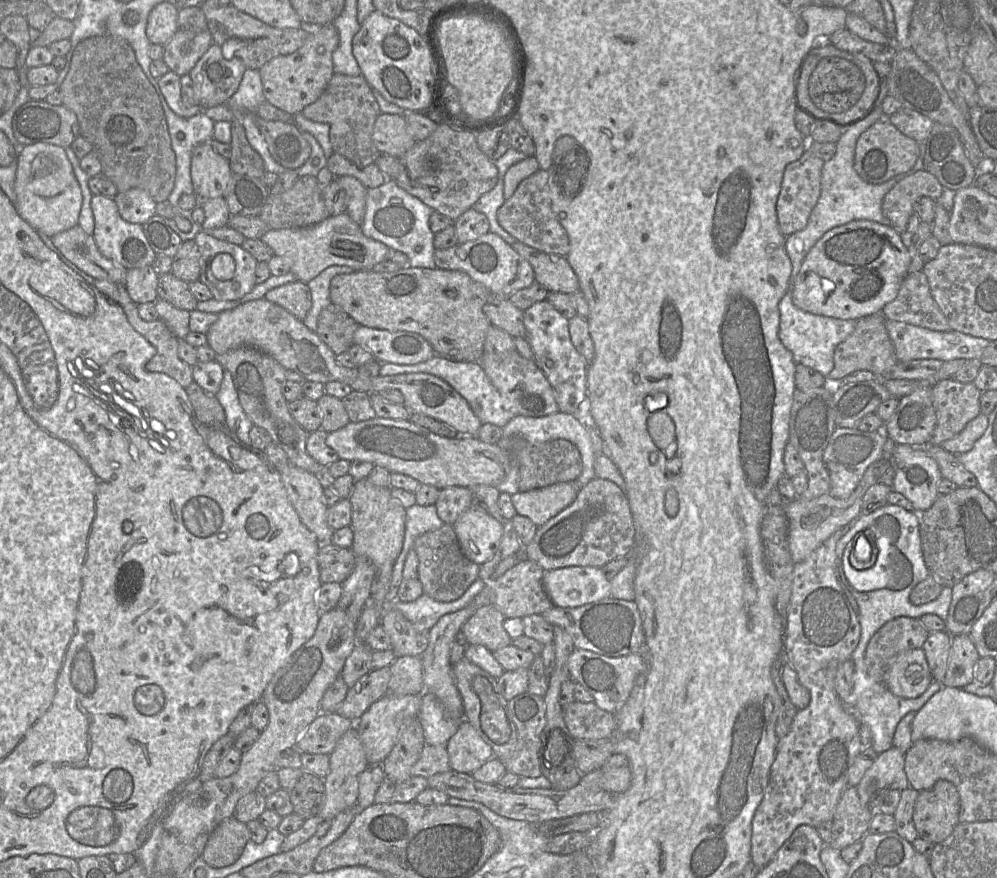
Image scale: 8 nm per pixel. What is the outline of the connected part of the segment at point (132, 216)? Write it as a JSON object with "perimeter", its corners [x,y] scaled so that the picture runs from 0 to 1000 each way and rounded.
{"perimeter":[[[141,214],[118,219],[114,229],[121,247],[130,254],[143,255],[156,245],[157,231]]]}

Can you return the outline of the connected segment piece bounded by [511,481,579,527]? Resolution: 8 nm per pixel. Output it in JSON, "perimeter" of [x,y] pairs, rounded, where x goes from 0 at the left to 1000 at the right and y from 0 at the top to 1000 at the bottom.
{"perimeter":[[[577,548],[562,549],[520,560],[513,565],[513,569],[520,587],[530,589],[539,600],[542,600],[574,574],[580,559]]]}

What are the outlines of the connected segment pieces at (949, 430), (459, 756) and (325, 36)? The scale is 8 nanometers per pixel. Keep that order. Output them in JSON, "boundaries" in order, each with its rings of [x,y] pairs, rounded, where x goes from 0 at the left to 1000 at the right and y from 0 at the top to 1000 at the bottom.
{"boundaries":[[[[954,431],[938,435],[935,454],[939,485],[929,508],[942,508],[957,499],[983,468],[984,445],[976,435],[965,436]]],[[[465,819],[447,852],[452,877],[464,882],[473,882],[495,862],[493,852]]],[[[334,27],[324,28],[317,38],[311,39],[306,49],[290,63],[276,65],[260,80],[264,107],[268,116],[292,131],[302,129],[305,122],[316,116],[328,99],[335,84],[333,60],[340,50],[340,39]]]]}

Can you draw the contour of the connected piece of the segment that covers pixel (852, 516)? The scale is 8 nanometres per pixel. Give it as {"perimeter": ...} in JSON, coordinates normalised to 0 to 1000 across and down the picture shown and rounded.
{"perimeter":[[[875,527],[851,568],[838,567],[834,563],[813,569],[798,566],[786,577],[790,592],[790,622],[794,639],[797,642],[804,640],[840,604],[856,596],[864,587],[867,563],[880,548]]]}

